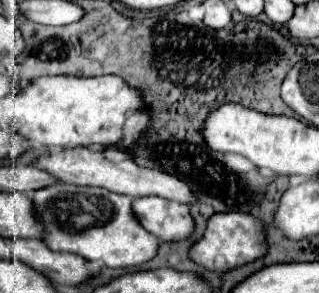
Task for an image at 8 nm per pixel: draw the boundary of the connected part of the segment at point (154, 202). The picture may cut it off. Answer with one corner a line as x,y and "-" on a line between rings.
140,197
132,201
138,221
160,241
184,241
194,233
194,217
188,205
164,201
162,197

